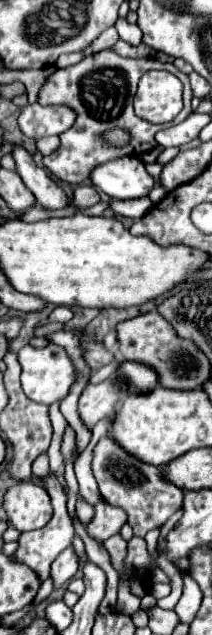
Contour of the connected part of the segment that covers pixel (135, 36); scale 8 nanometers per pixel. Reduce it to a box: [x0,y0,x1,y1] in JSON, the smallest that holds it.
[114,17,142,45]

